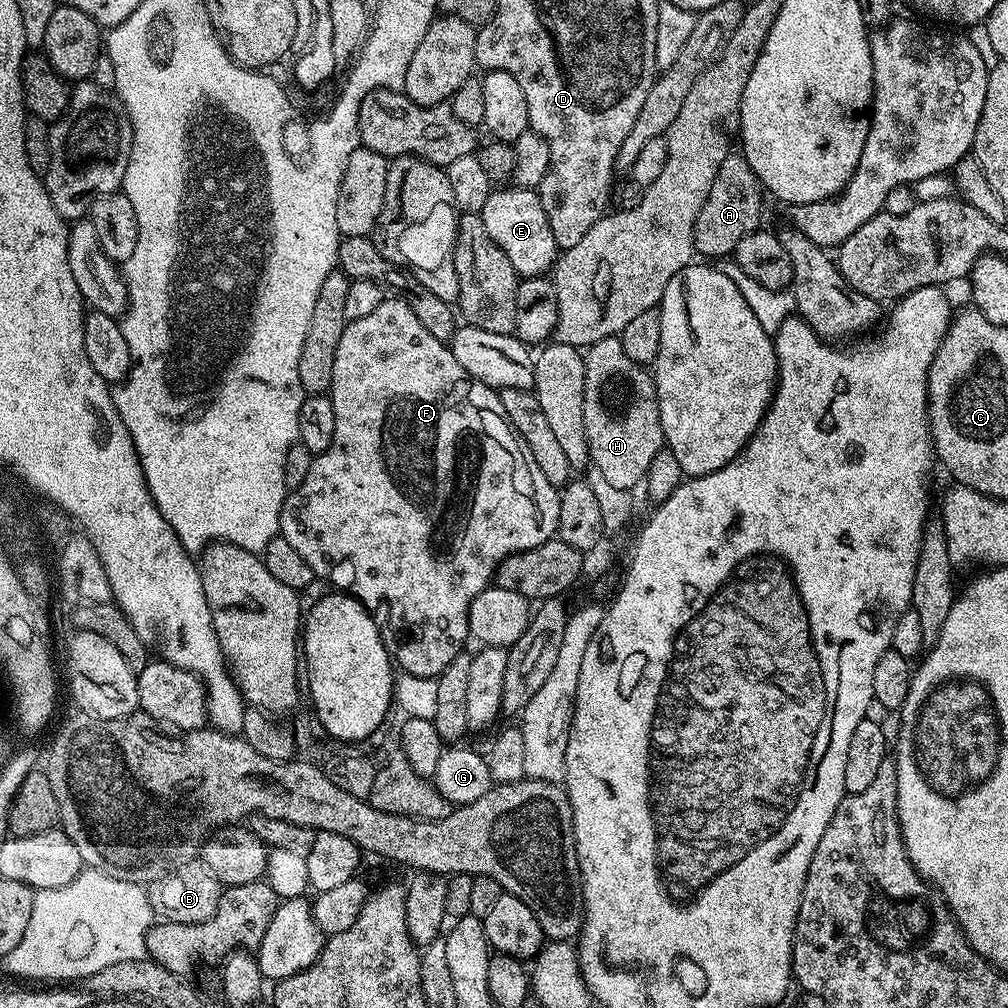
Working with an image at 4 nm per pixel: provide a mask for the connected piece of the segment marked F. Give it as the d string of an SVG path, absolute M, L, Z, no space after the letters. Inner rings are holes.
M385 298L374 311L366 314L366 318L349 320L344 325L342 338L338 341L338 354L334 354L334 378L330 389L336 415L334 438L325 452L313 455L310 474L306 474L302 486L291 489L284 497L280 535L290 542L290 546L294 546L294 550L298 550L298 554L302 554L302 558L306 558L319 579L321 576L329 580L333 589L347 592L369 610L380 608L378 616L384 627L382 639L401 673L409 672L418 678L435 678L465 647L464 639L467 641L470 636L468 607L484 588L493 583L496 567L508 556L522 550L534 550L534 546L542 546L542 542L556 536L560 494L557 489L548 486L546 478L534 471L524 445L504 412L499 391L466 374L466 370L458 366L458 358L454 358L451 347L445 341L434 338L434 334L418 322L418 314L410 310L407 299L399 299Z

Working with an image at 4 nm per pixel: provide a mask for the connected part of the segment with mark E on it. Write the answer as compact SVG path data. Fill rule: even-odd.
M515 186L497 187L486 198L486 206L479 212L482 222L486 222L486 230L498 246L514 262L516 275L526 276L545 275L553 267L558 255L554 242L554 230L550 230L550 218L546 218L546 210L542 210L539 191L531 188L518 188Z

